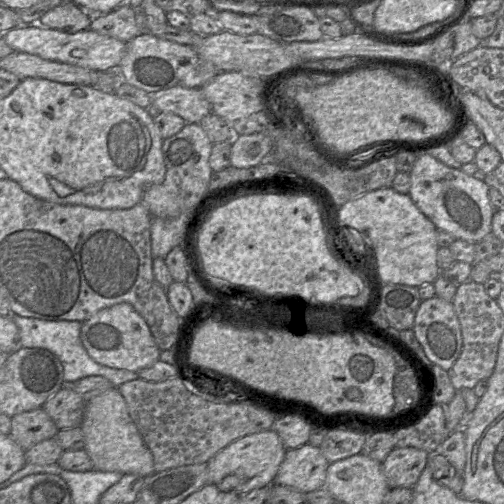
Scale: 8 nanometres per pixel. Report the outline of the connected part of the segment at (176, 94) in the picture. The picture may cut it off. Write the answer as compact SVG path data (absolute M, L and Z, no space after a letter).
M174 86L150 94L152 112L169 112L180 116L186 123L198 123L203 117L211 113L210 103L201 88L186 88Z

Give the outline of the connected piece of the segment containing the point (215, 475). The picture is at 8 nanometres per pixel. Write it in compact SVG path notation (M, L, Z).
M271 429L244 436L230 443L207 462L207 484L217 484L228 475L236 475L239 484L232 492L239 496L254 489L271 486L286 451L279 435Z

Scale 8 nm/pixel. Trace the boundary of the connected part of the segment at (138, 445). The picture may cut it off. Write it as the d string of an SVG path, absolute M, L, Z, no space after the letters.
M113 387L86 403L80 427L85 437L84 449L93 462L94 470L142 477L148 477L155 472L153 455L133 422L118 387Z

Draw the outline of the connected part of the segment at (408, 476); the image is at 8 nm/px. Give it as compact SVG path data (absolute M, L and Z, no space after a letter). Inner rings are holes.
M395 447L382 462L382 471L390 488L412 488L424 470L429 455L413 447Z

